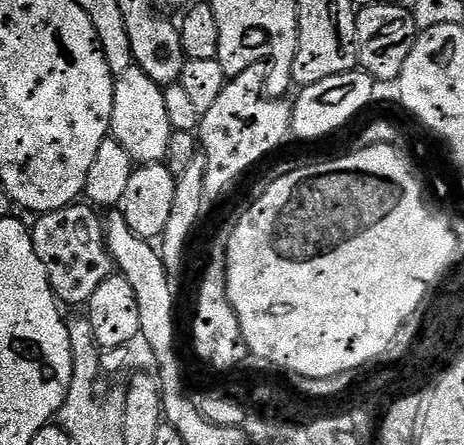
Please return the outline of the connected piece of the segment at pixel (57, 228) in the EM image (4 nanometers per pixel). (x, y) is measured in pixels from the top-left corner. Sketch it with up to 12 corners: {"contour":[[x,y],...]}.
{"contour":[[90,203],[42,213],[33,250],[56,300],[86,305],[112,275]]}

